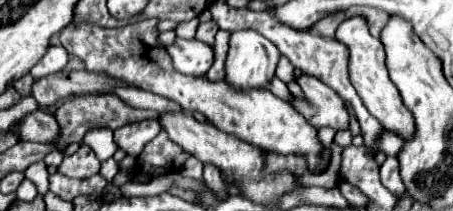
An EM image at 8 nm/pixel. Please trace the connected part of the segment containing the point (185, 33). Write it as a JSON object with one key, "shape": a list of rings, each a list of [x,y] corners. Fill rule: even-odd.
{"shape":[[[195,19],[195,21],[185,21],[185,23],[179,23],[179,27],[177,27],[177,37],[181,37],[181,39],[195,39],[195,29],[197,29],[197,25],[199,25],[199,21]]]}

